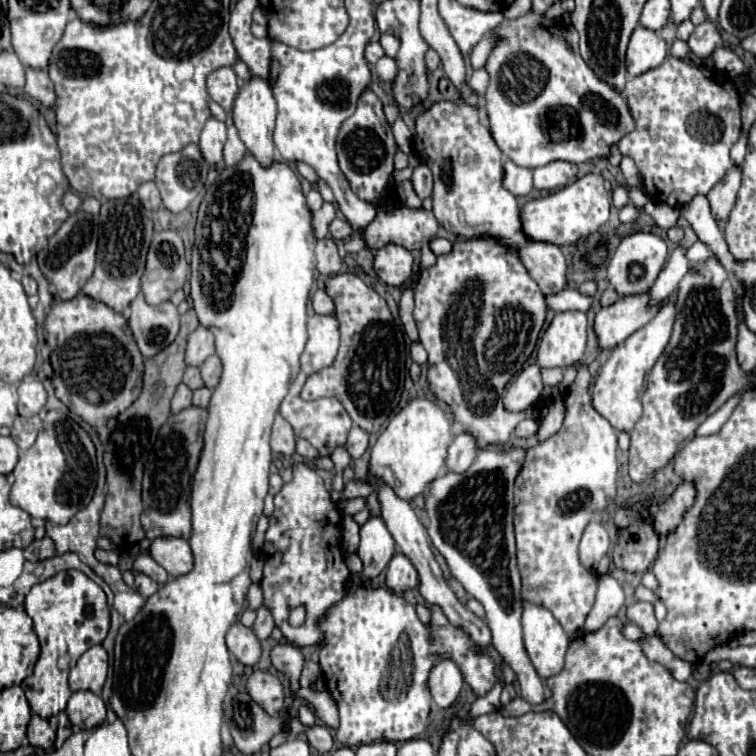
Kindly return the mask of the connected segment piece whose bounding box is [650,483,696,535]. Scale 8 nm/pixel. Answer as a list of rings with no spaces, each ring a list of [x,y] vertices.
[[[682,483],[682,485],[678,485],[676,493],[668,501],[664,501],[662,505],[650,507],[650,515],[654,517],[654,527],[660,535],[666,535],[676,529],[684,511],[694,503],[694,495],[696,495],[696,491],[694,491],[692,483]]]

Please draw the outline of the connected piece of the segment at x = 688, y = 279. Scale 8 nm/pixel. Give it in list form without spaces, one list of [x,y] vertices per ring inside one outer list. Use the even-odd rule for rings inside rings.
[[[710,257],[708,261],[692,267],[686,273],[686,277],[680,281],[680,289],[676,293],[676,323],[674,323],[672,337],[648,375],[646,393],[642,397],[644,413],[632,431],[632,443],[630,443],[628,473],[634,481],[640,483],[646,477],[650,477],[654,471],[666,467],[668,461],[680,449],[680,443],[684,443],[686,439],[692,439],[696,433],[696,427],[708,415],[718,411],[734,393],[750,385],[750,373],[742,371],[736,359],[736,333],[738,333],[736,327],[738,327],[736,295],[734,295],[732,279],[728,271],[718,263],[718,259]]]

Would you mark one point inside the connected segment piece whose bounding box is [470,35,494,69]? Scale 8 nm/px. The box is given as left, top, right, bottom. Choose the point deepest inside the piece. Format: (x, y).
(480, 54)

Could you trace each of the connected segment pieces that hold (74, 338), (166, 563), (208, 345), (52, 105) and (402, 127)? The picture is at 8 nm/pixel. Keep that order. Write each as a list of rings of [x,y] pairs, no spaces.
[[[76,295],[70,301],[52,305],[44,323],[46,341],[52,347],[52,383],[56,397],[80,419],[98,429],[108,419],[124,413],[142,391],[144,357],[140,355],[128,321],[100,301]]]
[[[158,537],[150,545],[150,557],[162,565],[168,575],[178,577],[192,571],[192,551],[186,539]]]
[[[198,327],[198,329],[188,337],[186,365],[200,367],[212,353],[214,353],[212,333],[210,333],[206,327]]]
[[[26,69],[26,87],[24,91],[40,101],[48,109],[56,109],[56,89],[46,71],[28,71]]]
[[[398,115],[394,125],[392,125],[392,133],[394,133],[394,139],[396,139],[396,145],[400,151],[404,153],[410,153],[412,151],[412,133],[410,129],[406,127],[406,123],[402,121],[402,117]]]

